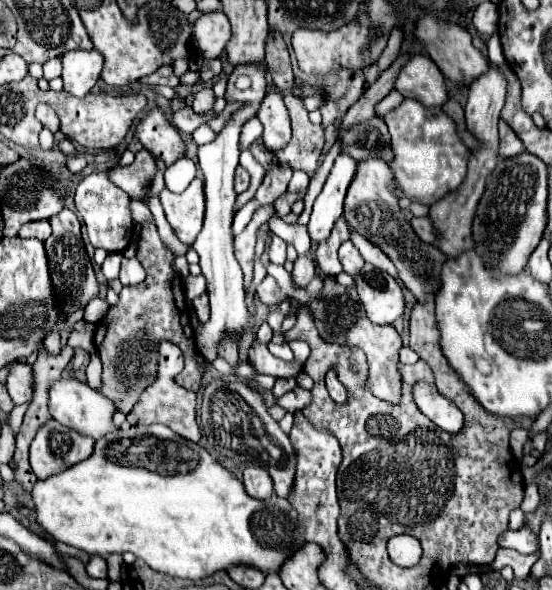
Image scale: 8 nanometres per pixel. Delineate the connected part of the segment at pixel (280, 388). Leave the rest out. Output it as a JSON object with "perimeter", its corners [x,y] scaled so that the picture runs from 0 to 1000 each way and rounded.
{"perimeter":[[[524,639],[524,642],[502,642],[502,649],[498,649],[498,656],[495,656],[495,669],[505,676],[509,669],[524,666],[524,663],[534,659],[534,656],[538,656],[538,649],[534,649],[531,639]]]}

